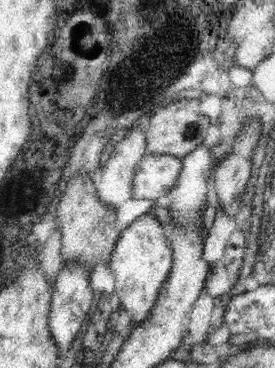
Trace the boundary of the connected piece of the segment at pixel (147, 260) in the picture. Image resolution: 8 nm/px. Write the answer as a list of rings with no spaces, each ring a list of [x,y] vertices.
[[[140,212],[140,217],[120,230],[117,242],[111,249],[109,267],[115,276],[114,295],[118,296],[120,309],[129,311],[132,324],[142,325],[155,307],[159,289],[171,272],[172,250],[164,237],[163,223],[150,212]]]

